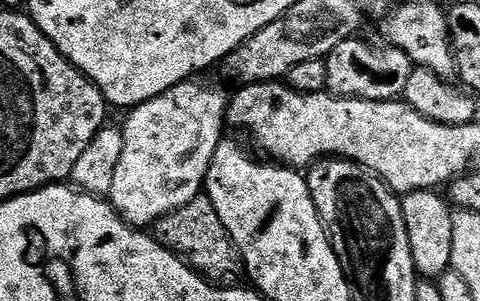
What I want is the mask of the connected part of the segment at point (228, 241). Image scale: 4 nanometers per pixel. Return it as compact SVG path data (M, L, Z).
M200 193L193 201L181 205L181 209L157 220L153 224L153 234L163 246L220 284L234 284L238 280L235 278L244 274L245 268L235 242L225 225L221 225L221 217L217 217L217 209L213 209L213 201L209 201L206 193Z

